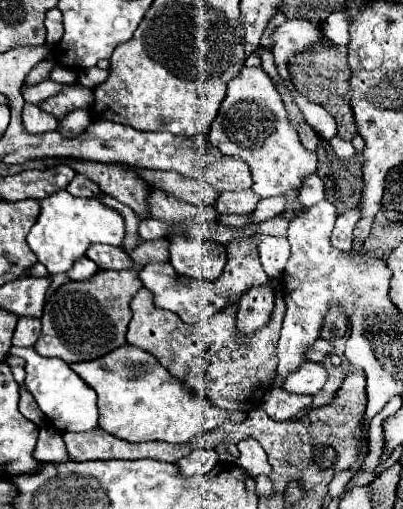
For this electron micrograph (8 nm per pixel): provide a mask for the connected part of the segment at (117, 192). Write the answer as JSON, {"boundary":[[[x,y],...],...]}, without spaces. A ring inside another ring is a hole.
{"boundary":[[[75,158],[55,160],[53,164],[67,164],[77,174],[91,178],[95,184],[103,188],[105,194],[129,206],[139,220],[151,218],[151,212],[147,212],[147,182],[141,180],[139,176],[131,176],[125,164],[123,168],[119,168],[119,164],[101,164],[101,162],[75,160]]]}

